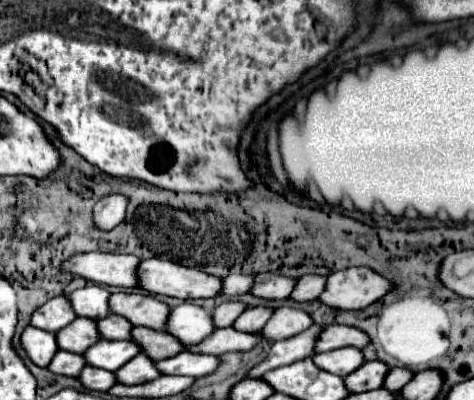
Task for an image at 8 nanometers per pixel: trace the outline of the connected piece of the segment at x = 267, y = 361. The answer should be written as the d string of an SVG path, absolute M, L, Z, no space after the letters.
M310 326L306 332L292 336L288 340L276 342L272 344L268 356L254 368L250 368L246 372L244 378L260 378L264 372L304 360L308 356L314 356L314 334L318 334L318 330L322 330L320 326Z

